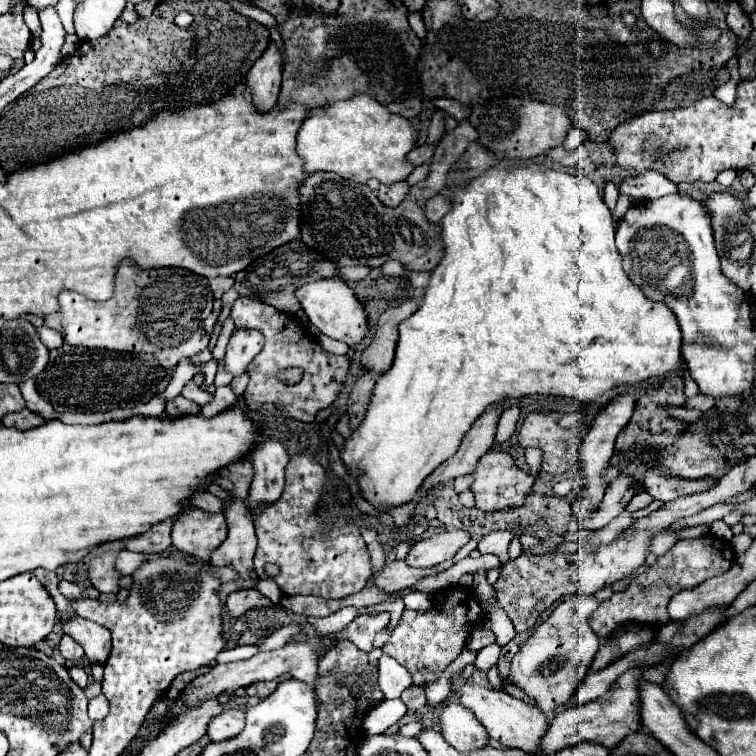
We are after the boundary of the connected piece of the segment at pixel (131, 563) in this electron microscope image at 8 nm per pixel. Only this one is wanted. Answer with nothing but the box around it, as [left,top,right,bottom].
[116,550,146,576]

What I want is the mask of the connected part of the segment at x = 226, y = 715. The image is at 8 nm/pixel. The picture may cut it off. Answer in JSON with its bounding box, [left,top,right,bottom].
[206,710,244,742]

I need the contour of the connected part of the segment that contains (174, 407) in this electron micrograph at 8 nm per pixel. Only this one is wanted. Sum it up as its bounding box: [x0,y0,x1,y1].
[166,396,200,418]

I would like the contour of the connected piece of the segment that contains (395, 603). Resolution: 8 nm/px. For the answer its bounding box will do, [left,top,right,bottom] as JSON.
[360,598,404,628]

